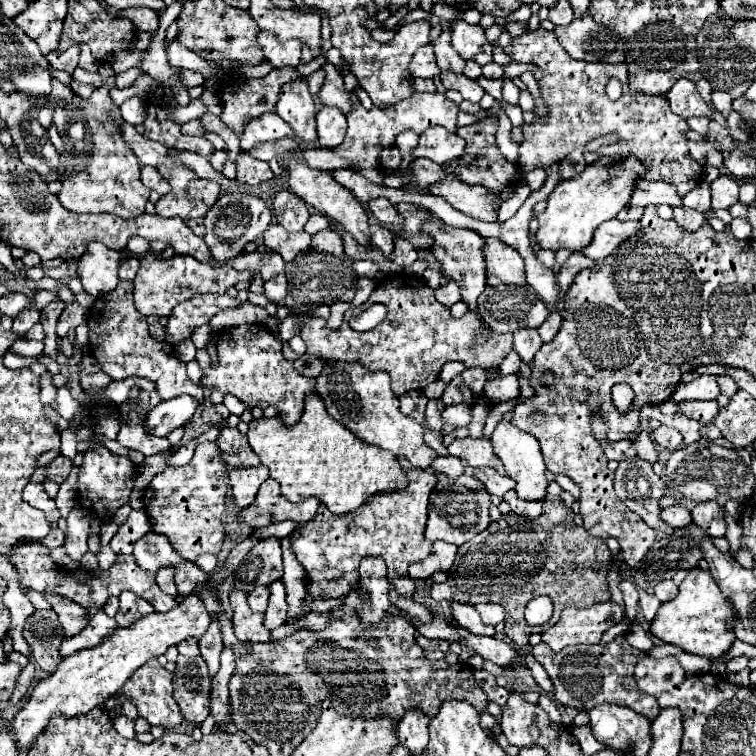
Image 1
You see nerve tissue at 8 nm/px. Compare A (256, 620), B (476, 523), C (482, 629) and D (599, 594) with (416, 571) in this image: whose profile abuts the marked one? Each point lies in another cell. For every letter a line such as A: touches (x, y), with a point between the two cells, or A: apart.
A: apart
B: touches (446, 541)
C: apart
D: touches (454, 559)

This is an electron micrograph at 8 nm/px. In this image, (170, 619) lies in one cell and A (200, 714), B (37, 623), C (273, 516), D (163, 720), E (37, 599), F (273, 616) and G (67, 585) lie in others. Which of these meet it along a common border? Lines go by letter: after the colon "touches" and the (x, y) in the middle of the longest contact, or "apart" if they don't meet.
A: touches (187, 639)
B: touches (57, 667)
C: apart
D: touches (136, 670)
E: apart
F: apart
G: touches (171, 609)

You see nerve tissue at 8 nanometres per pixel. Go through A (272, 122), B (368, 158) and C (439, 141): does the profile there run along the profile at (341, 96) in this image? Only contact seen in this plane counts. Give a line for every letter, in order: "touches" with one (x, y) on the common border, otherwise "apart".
A: apart
B: touches (351, 102)
C: apart

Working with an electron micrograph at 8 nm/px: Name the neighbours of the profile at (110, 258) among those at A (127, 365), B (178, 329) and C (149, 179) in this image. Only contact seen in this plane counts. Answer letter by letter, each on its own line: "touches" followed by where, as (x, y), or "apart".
A: touches (109, 291)
B: apart
C: apart

